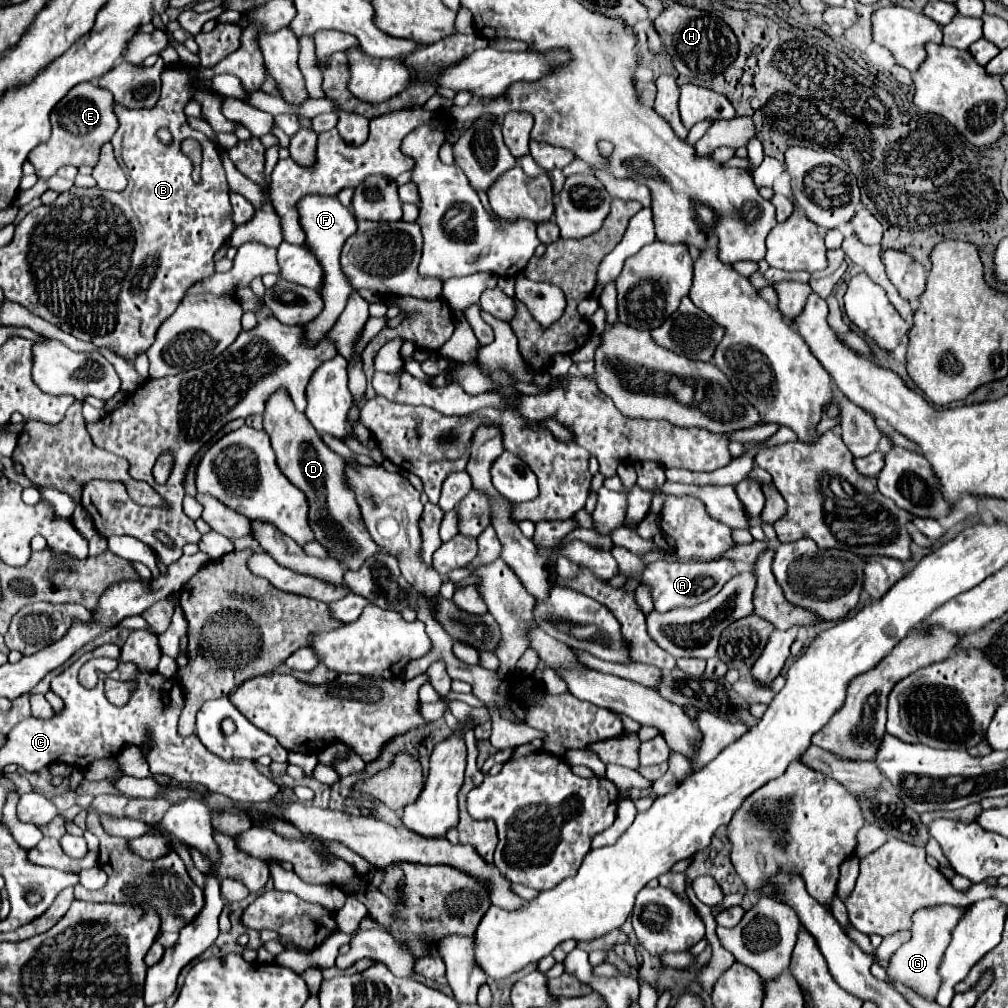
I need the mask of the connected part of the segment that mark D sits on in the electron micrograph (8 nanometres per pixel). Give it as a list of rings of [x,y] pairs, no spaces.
[[[285,388],[275,390],[267,398],[263,410],[263,430],[271,438],[271,446],[281,472],[305,492],[309,500],[309,522],[313,524],[315,540],[319,540],[329,550],[329,556],[345,564],[347,570],[357,570],[363,560],[367,560],[375,552],[381,552],[381,548],[373,544],[361,520],[355,492],[349,488],[345,478],[345,460],[331,448],[327,448],[309,418],[303,412],[295,410],[295,404]]]

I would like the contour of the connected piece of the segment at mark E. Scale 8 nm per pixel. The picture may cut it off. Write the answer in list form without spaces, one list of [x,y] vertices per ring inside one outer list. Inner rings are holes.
[[[77,84],[65,98],[57,102],[51,114],[51,138],[29,152],[29,162],[41,180],[49,180],[61,166],[95,166],[101,146],[109,142],[117,130],[117,116],[113,110],[113,96],[97,84]]]

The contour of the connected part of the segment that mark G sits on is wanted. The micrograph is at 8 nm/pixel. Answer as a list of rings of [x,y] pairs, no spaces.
[[[949,904],[943,906],[931,906],[931,908],[923,908],[917,910],[911,916],[911,928],[913,928],[913,936],[907,944],[903,944],[893,956],[891,956],[891,964],[888,967],[888,977],[891,980],[903,982],[907,984],[911,990],[915,990],[919,996],[923,996],[925,1000],[935,1000],[939,988],[941,988],[941,976],[939,976],[939,966],[941,966],[941,958],[945,954],[945,948],[949,946],[951,940],[951,932],[957,924],[957,920],[961,920],[961,916],[967,912],[967,908],[953,908]]]

